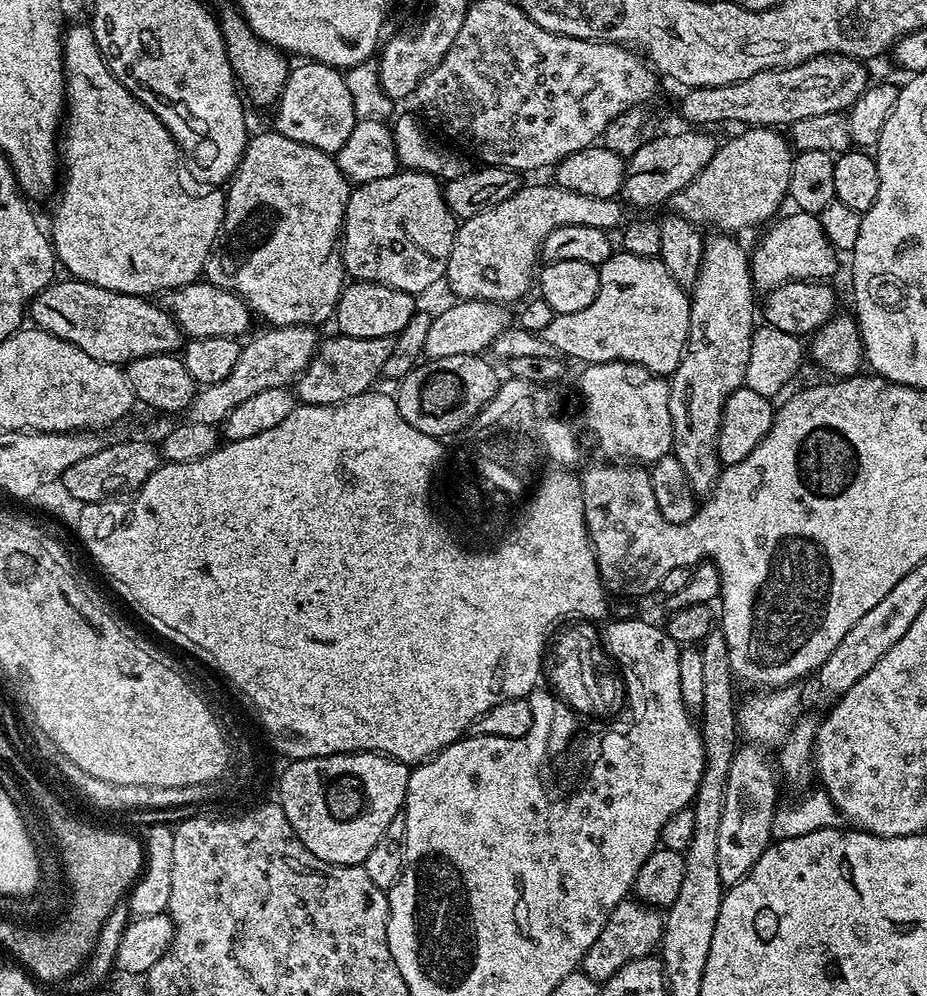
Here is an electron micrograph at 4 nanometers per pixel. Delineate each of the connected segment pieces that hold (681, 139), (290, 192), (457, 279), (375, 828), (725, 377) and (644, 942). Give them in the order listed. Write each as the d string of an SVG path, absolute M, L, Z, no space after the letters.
M684 130L673 136L653 135L642 150L627 157L624 169L624 181L620 187L620 196L629 205L636 208L652 208L655 204L667 205L678 190L682 190L704 169L706 162L714 158L718 140L711 136L708 130Z
M278 131L260 132L249 139L244 147L244 153L240 159L240 165L226 185L224 198L224 226L220 239L216 242L211 256L209 256L204 267L203 279L207 283L218 286L227 292L234 292L252 309L257 317L265 320L265 325L274 328L285 328L286 326L321 326L333 319L336 304L340 301L340 293L346 287L346 273L344 263L340 260L340 241L344 231L344 215L346 214L346 202L350 191L350 182L342 174L342 170L336 165L335 155L318 150L314 146L306 146L302 142L294 142L294 138L286 138Z
M555 182L548 184L525 183L506 202L498 202L498 206L490 206L474 218L463 221L457 227L454 246L448 255L448 270L446 284L449 284L462 300L492 300L496 304L511 305L511 300L519 301L529 295L528 287L534 284L534 269L536 260L541 259L540 247L544 245L544 239L551 232L562 226L590 226L591 228L603 228L605 230L619 229L625 223L625 205L619 199L594 198L586 194L578 194L572 190L559 188Z
M343 752L293 760L287 766L289 768L280 776L278 802L302 846L306 846L310 854L322 858L322 862L363 865L366 854L374 850L386 826L401 815L408 793L409 765L400 764L378 752Z
M712 234L704 241L704 253L702 254L702 262L698 270L698 278L690 286L690 330L688 331L688 345L684 348L684 356L680 360L680 364L676 367L676 371L670 376L670 418L672 419L672 450L671 455L678 458L678 462L682 464L682 470L686 470L686 478L692 491L697 497L707 497L716 484L716 478L722 471L722 461L718 455L718 445L720 443L720 419L724 413L726 402L730 398L730 394L734 390L738 390L744 384L744 375L746 374L746 362L750 362L750 342L752 334L758 324L758 304L752 301L754 297L754 289L752 286L752 269L750 267L750 256L744 248L739 244L739 239L733 238L728 234Z
M635 898L623 900L621 904L614 906L602 934L598 934L594 946L590 946L590 950L585 954L582 970L591 980L608 980L614 974L618 974L618 970L622 970L626 962L653 955L663 937L664 917L657 909L649 908Z

